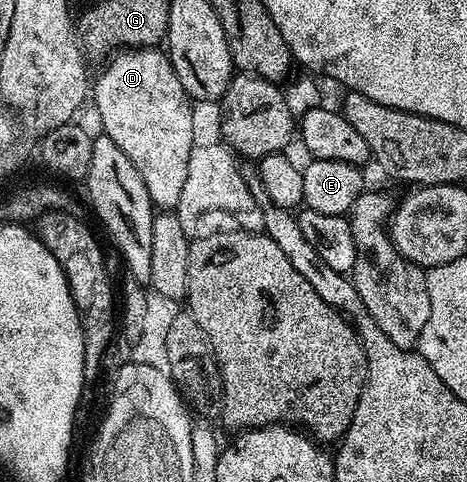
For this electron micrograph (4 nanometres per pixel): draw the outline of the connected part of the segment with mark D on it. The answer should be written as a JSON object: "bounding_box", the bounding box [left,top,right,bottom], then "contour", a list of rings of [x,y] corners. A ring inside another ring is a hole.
{"bounding_box":[92,47,192,211],"contour":[[[126,47],[115,52],[110,59],[106,70],[92,81],[92,101],[94,97],[94,109],[102,120],[101,132],[110,137],[128,159],[132,159],[132,167],[140,171],[140,179],[144,179],[144,187],[148,187],[148,195],[155,206],[162,211],[173,210],[188,175],[188,155],[192,147],[191,98],[186,96],[169,57],[161,48]]]}

